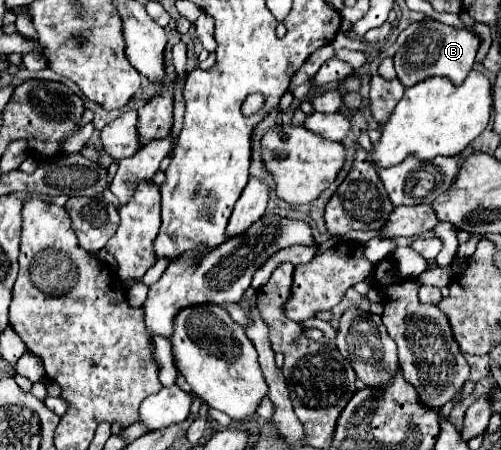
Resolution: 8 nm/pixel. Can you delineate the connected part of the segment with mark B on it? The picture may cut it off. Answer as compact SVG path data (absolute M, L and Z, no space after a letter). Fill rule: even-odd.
M430 21L416 35L412 35L406 41L406 45L394 55L394 65L396 65L398 79L404 83L404 87L412 87L418 81L424 81L428 77L442 75L442 77L452 79L452 83L460 85L466 79L466 75L470 73L472 65L474 65L478 47L480 47L480 37L474 31L456 29L456 27L444 25L440 21ZM416 51L432 51L432 57L426 63L422 63L422 65L414 65L414 63L408 61L408 55L416 53Z

